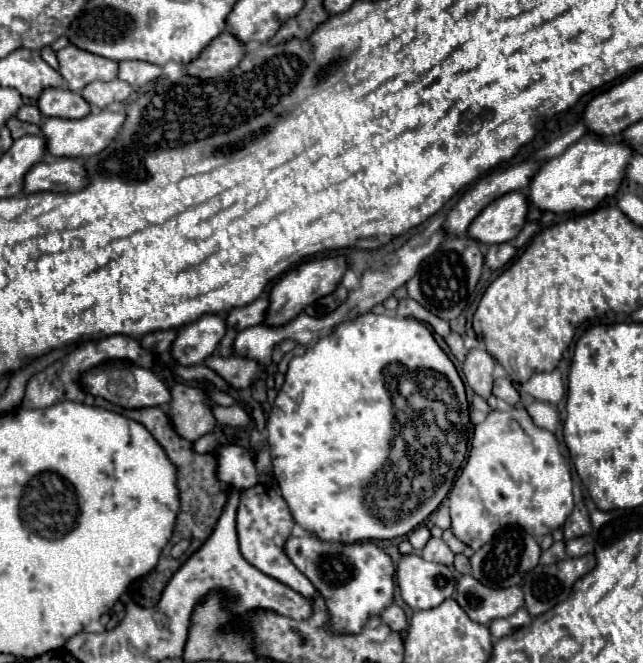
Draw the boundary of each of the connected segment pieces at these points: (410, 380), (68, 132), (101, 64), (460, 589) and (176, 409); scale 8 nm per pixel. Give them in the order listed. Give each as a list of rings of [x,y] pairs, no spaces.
[[[368,312],[348,322],[342,322],[332,334],[316,340],[302,356],[292,358],[286,372],[286,380],[278,390],[278,396],[270,410],[266,428],[268,428],[268,444],[270,444],[274,474],[278,478],[278,486],[294,520],[302,528],[320,536],[322,540],[352,544],[360,540],[390,540],[390,538],[406,536],[412,528],[424,522],[440,506],[440,502],[446,498],[448,490],[452,488],[460,466],[466,460],[470,420],[468,420],[468,400],[462,378],[458,376],[458,370],[448,358],[448,354],[434,340],[430,328],[414,318],[398,318],[398,316]]]
[[[100,110],[80,120],[46,118],[46,122],[42,124],[42,134],[46,136],[46,146],[50,154],[66,156],[66,158],[86,158],[86,156],[98,154],[116,138],[116,134],[120,132],[120,126],[124,124],[124,118],[126,118],[124,112],[114,112],[114,110]]]
[[[72,44],[58,50],[56,58],[60,62],[60,74],[64,76],[72,92],[80,92],[86,84],[94,80],[108,82],[118,76],[118,62],[90,54]]]
[[[462,576],[456,584],[456,602],[460,604],[460,608],[470,616],[470,620],[488,626],[492,620],[496,618],[508,618],[512,616],[518,608],[524,606],[524,592],[518,586],[512,588],[502,588],[502,590],[494,590],[488,588],[484,584],[480,584],[474,576]]]
[[[176,384],[172,388],[168,414],[176,432],[186,440],[194,442],[218,426],[212,408],[214,402],[206,396],[204,390],[186,384]]]

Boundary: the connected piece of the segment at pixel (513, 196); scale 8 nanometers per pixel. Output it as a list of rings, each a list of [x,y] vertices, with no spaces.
[[[508,192],[488,204],[470,224],[468,234],[482,244],[502,244],[514,240],[526,224],[530,202],[524,192]]]

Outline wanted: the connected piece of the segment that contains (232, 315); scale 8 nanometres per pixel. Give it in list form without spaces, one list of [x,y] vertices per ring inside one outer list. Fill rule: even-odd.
[[[258,298],[242,308],[234,308],[228,312],[228,326],[236,330],[244,330],[256,324],[262,324],[266,318],[266,310],[268,310],[266,298]]]

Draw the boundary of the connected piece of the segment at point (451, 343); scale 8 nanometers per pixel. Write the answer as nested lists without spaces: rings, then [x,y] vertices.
[[[450,332],[450,334],[446,336],[446,344],[448,344],[450,352],[456,356],[456,360],[458,360],[458,362],[464,362],[464,356],[468,354],[468,350],[464,348],[462,336],[460,336],[460,334],[456,334],[456,332]]]

